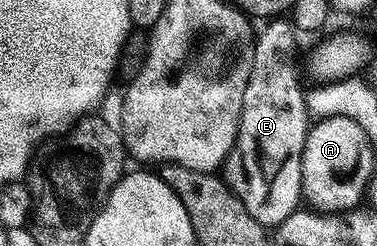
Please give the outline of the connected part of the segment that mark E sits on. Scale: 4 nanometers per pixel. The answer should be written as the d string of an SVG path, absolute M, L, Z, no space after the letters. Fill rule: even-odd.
M278 16L267 21L257 33L254 64L248 87L242 102L242 116L234 148L228 153L228 160L222 167L227 184L242 200L246 212L265 228L275 228L295 212L302 202L303 148L310 129L310 102L304 99L304 82L300 79L299 33L291 19Z

